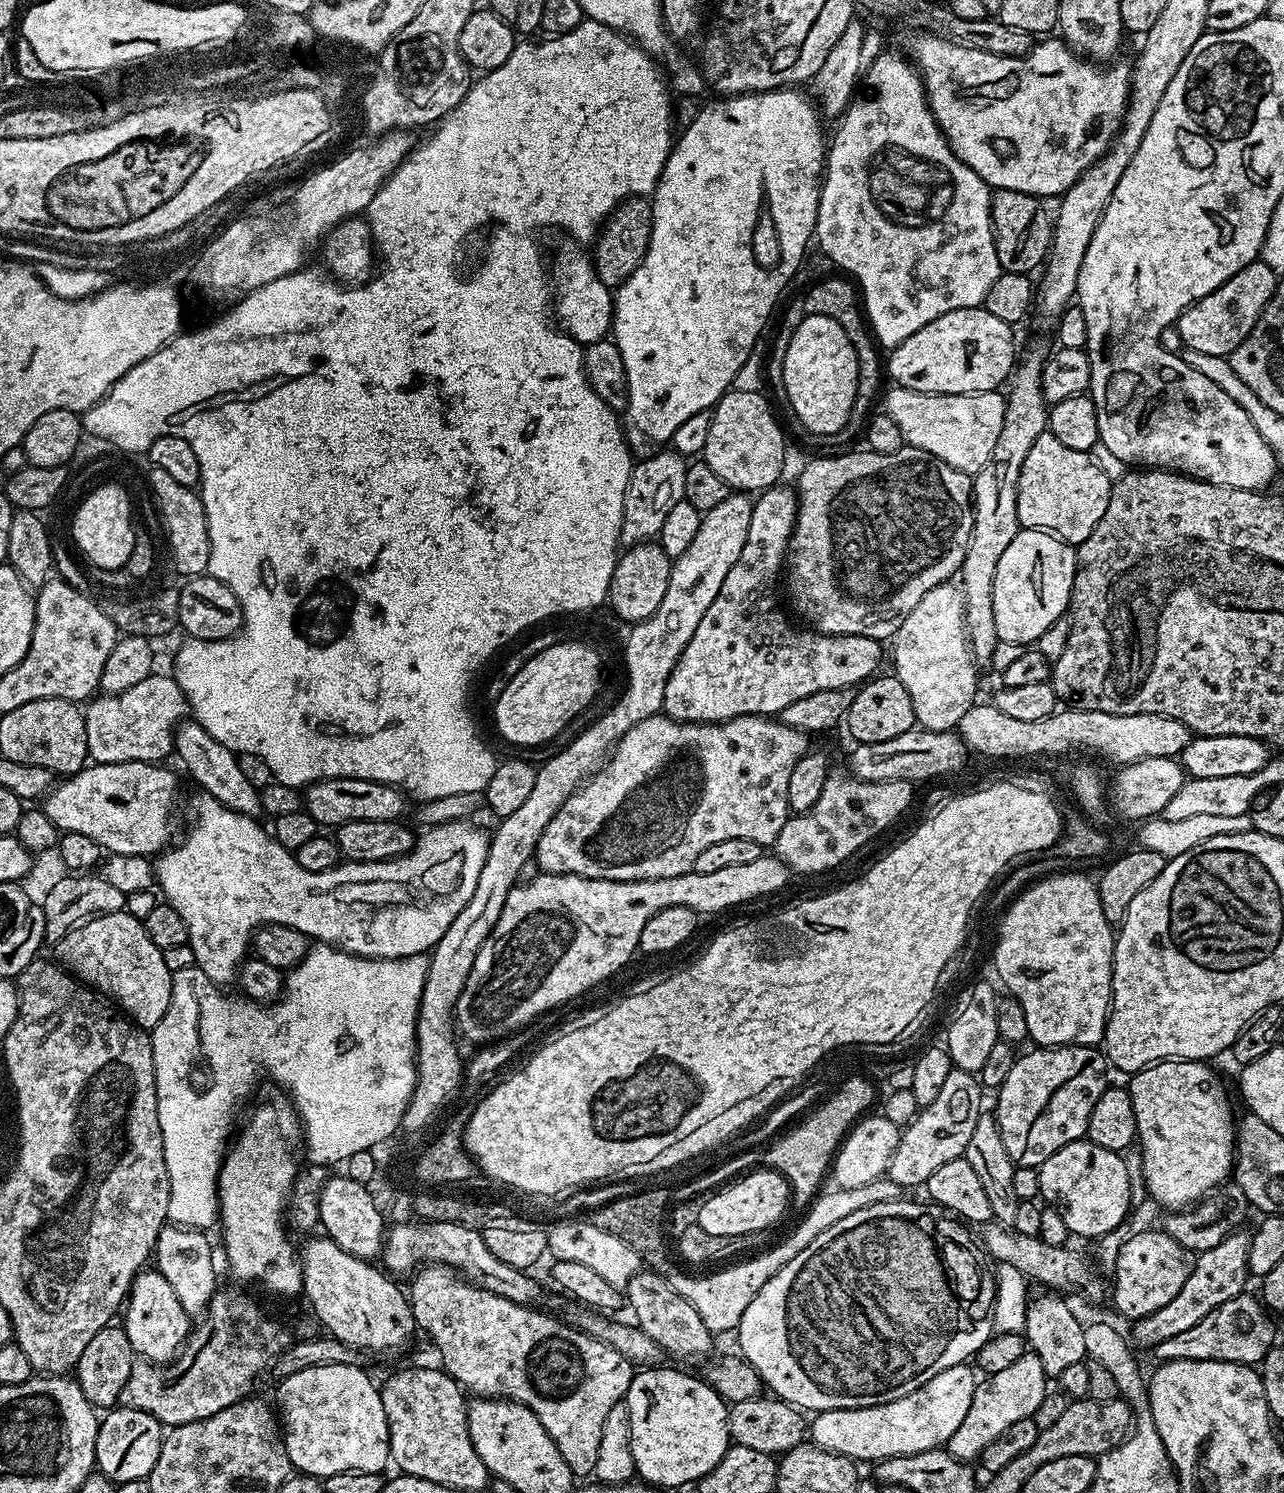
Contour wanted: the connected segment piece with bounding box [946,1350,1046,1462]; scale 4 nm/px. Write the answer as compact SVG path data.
M1031 1350L1025 1351L1018 1362L1006 1366L1006 1370L998 1370L987 1378L981 1379L974 1390L974 1398L970 1402L970 1410L966 1410L966 1418L962 1418L962 1426L954 1430L948 1440L946 1451L954 1458L965 1462L975 1461L1003 1432L1010 1430L1014 1422L1031 1420L1034 1410L1042 1403L1046 1391L1044 1367Z

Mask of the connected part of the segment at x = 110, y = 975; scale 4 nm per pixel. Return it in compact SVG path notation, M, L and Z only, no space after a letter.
M127 910L104 912L101 916L94 916L76 925L54 945L54 952L57 956L55 959L77 980L103 994L109 1001L117 1000L121 1008L119 1011L133 1024L151 1030L158 1026L158 1022L162 1022L170 1006L173 972L166 966L164 953L158 946L154 946L154 942L150 942L150 938L144 933L143 923L131 916Z

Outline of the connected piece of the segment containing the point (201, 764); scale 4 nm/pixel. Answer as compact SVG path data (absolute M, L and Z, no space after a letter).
M185 718L180 721L174 733L174 756L184 763L186 771L192 775L199 791L205 796L213 796L222 806L253 818L261 815L260 789L250 784L249 779L242 774L237 753L230 751L218 738L210 738L206 730L195 718Z

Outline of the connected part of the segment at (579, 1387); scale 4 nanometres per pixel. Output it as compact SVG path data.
M444 1264L421 1267L411 1277L410 1283L410 1303L417 1329L425 1332L440 1351L439 1363L443 1371L453 1376L457 1384L473 1397L513 1400L538 1414L538 1422L542 1422L546 1434L554 1438L558 1454L566 1458L566 1466L570 1466L573 1477L591 1477L596 1471L598 1441L602 1438L602 1426L606 1426L606 1414L610 1414L610 1409L628 1395L634 1375L632 1361L571 1323L563 1324L540 1312L544 1310L515 1304L498 1294L490 1294L490 1290L468 1283Z

